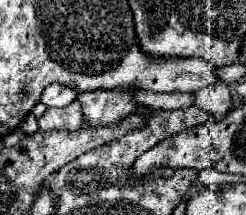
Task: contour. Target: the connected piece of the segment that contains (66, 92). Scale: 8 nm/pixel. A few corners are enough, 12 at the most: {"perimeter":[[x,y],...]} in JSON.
{"perimeter":[[61,83],[45,87],[41,103],[47,107],[67,107],[75,89]]}

